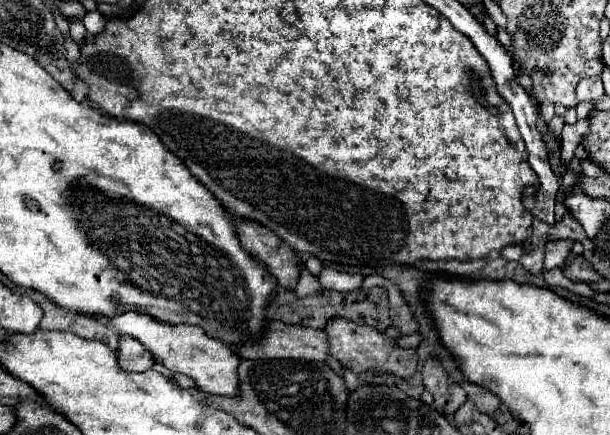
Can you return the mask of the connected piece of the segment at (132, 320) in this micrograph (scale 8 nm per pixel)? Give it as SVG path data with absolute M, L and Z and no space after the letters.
M135 311L117 315L109 323L115 329L119 329L123 335L131 335L137 341L141 341L153 353L157 363L165 365L175 373L183 373L191 377L201 391L209 395L225 395L225 397L227 395L235 397L239 393L239 377L237 377L239 357L221 341L207 337L203 329L197 329L195 325L165 325Z

